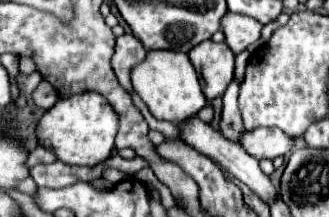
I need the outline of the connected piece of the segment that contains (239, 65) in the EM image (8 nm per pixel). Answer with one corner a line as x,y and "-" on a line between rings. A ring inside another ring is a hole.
244,50
244,52
240,52
240,54
236,54
236,80
240,82
240,80
244,80
244,68
246,68
248,64
248,58
251,57
251,53
248,50

